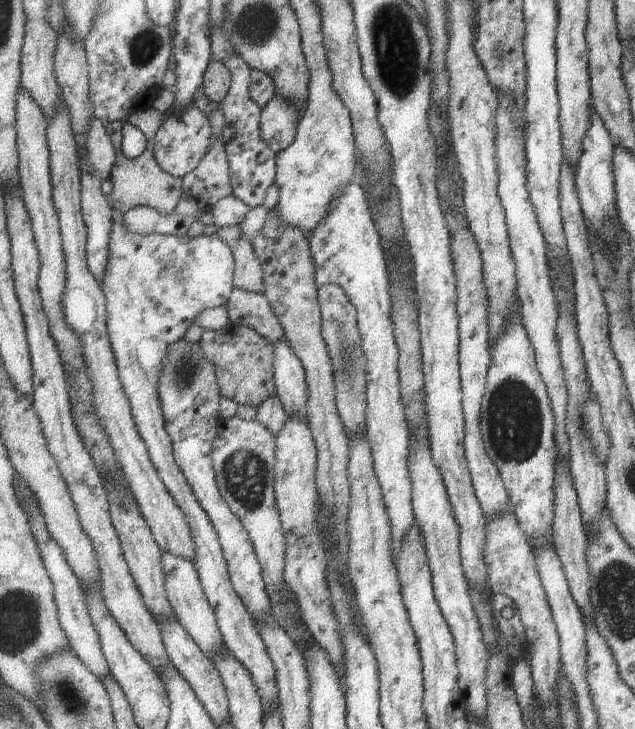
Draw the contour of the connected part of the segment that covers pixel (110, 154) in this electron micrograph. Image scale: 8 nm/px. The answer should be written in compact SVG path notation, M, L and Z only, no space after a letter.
M97 118L89 124L89 140L85 144L87 160L93 172L101 178L110 178L116 167L116 145L109 136L107 124Z

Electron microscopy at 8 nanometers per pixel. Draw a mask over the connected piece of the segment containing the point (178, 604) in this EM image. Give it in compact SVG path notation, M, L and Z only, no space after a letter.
M163 551L165 586L167 588L169 602L171 602L176 616L184 624L185 630L191 634L193 640L200 644L205 656L217 656L221 648L225 648L224 634L217 622L216 610L205 594L200 574L197 572L196 564L192 560L185 560L185 557Z

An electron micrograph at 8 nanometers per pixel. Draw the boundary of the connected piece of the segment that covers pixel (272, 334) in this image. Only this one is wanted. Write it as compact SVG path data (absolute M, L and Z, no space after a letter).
M234 288L225 307L233 324L254 328L271 344L288 342L284 326L264 294L245 292L241 288Z

